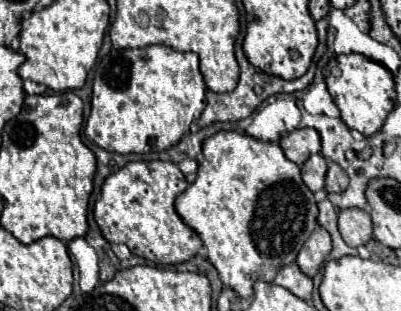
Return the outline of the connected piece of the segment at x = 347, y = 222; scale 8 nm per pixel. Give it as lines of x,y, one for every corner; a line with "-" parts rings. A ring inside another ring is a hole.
342,209
338,229
350,247
366,245
372,239
372,219
364,209

